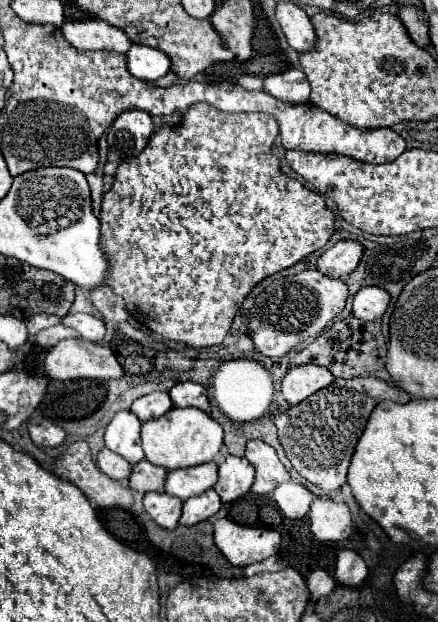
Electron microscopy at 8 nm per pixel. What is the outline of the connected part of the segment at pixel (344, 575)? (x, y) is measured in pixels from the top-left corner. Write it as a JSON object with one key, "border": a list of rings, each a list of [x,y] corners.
{"border":[[[343,548],[337,554],[337,568],[335,568],[335,580],[349,588],[359,588],[369,578],[369,568],[361,554],[355,550]]]}

